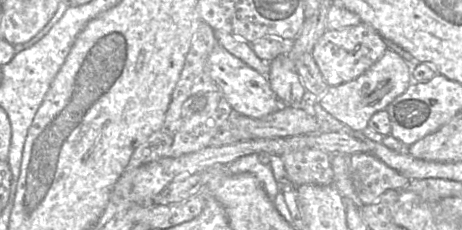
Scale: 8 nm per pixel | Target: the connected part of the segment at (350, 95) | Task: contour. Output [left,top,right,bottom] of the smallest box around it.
[318,49,413,131]

